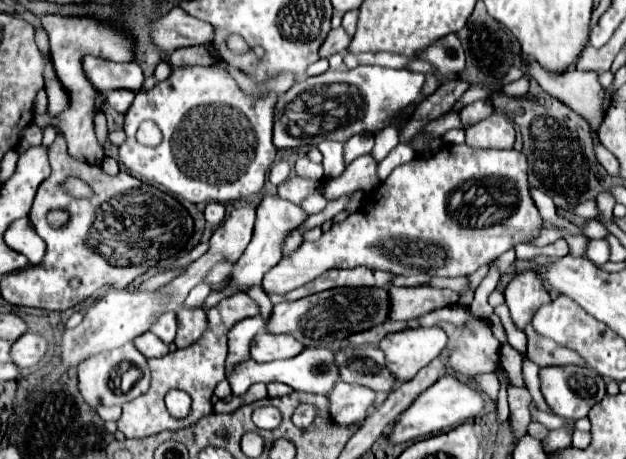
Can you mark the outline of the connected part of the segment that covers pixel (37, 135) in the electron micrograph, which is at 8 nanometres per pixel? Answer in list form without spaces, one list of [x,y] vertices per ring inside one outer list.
[[[33,123],[20,132],[20,138],[27,141],[31,146],[41,146],[42,131],[36,124]]]

